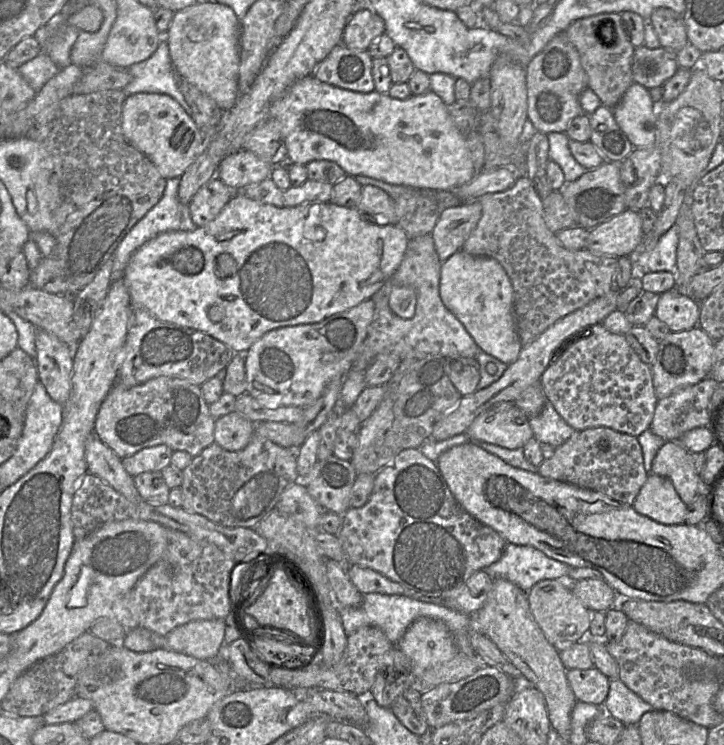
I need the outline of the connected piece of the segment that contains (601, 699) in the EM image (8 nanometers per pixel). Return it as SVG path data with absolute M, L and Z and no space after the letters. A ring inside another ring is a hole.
M597 668L569 669L566 678L577 701L603 706L609 693L610 680Z

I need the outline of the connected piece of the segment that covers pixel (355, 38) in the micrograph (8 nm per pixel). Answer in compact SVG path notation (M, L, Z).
M357 7L349 18L341 43L356 50L367 50L385 33L384 20L370 7Z

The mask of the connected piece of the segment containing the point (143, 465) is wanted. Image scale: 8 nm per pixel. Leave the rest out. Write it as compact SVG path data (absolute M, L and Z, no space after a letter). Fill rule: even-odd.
M164 444L148 447L122 459L124 469L132 477L143 472L162 471L170 464L173 450Z

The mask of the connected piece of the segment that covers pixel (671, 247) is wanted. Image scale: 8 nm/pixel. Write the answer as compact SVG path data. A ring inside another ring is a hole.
M670 227L650 252L632 253L633 277L646 272L676 272L679 228Z

